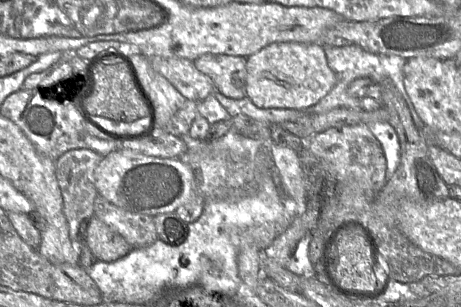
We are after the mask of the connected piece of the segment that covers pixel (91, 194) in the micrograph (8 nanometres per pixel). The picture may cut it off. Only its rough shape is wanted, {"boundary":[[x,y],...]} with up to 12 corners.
{"boundary":[[73,149],[56,161],[69,236],[94,215],[94,172],[103,157]]}

